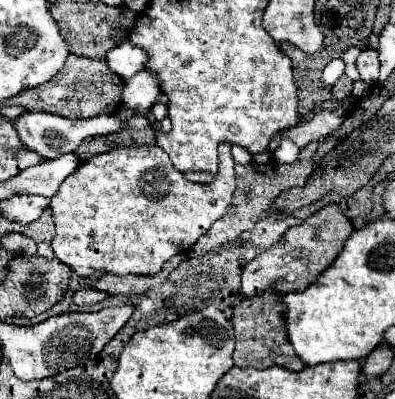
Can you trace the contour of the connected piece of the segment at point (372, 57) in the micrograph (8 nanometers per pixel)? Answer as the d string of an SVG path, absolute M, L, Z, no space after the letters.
M364 49L358 59L356 59L356 67L360 73L360 79L368 85L374 85L378 81L378 51L374 49Z

